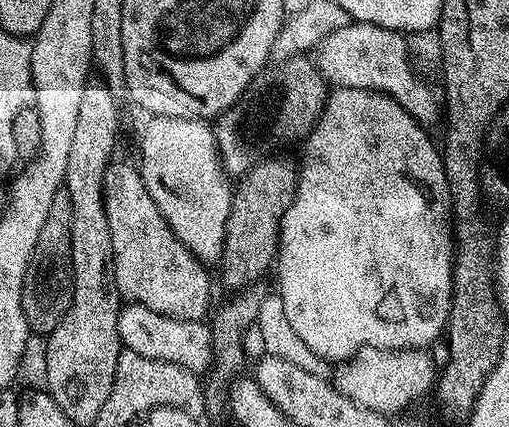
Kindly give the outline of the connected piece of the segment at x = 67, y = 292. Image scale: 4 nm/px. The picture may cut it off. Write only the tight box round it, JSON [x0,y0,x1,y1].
[23,190,73,334]

